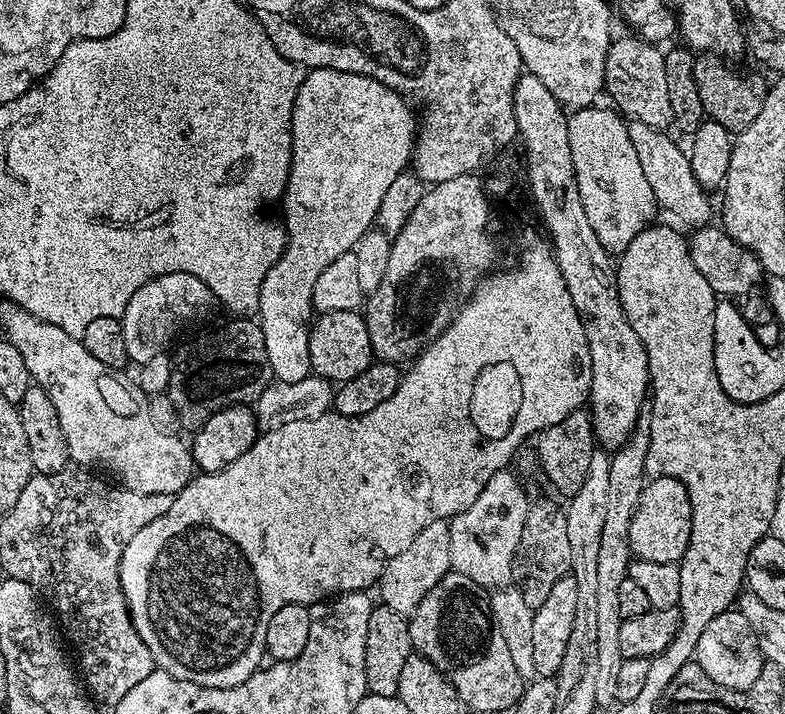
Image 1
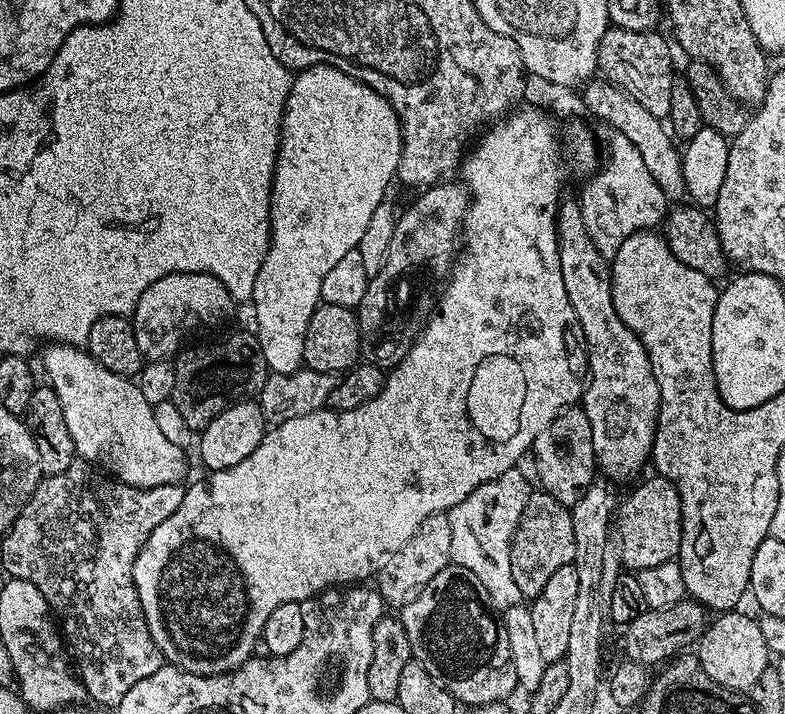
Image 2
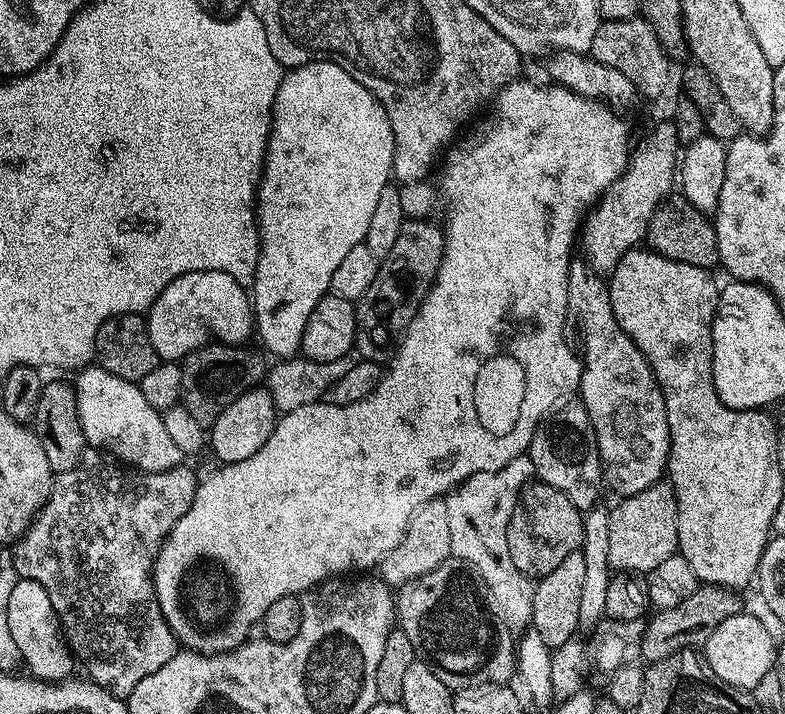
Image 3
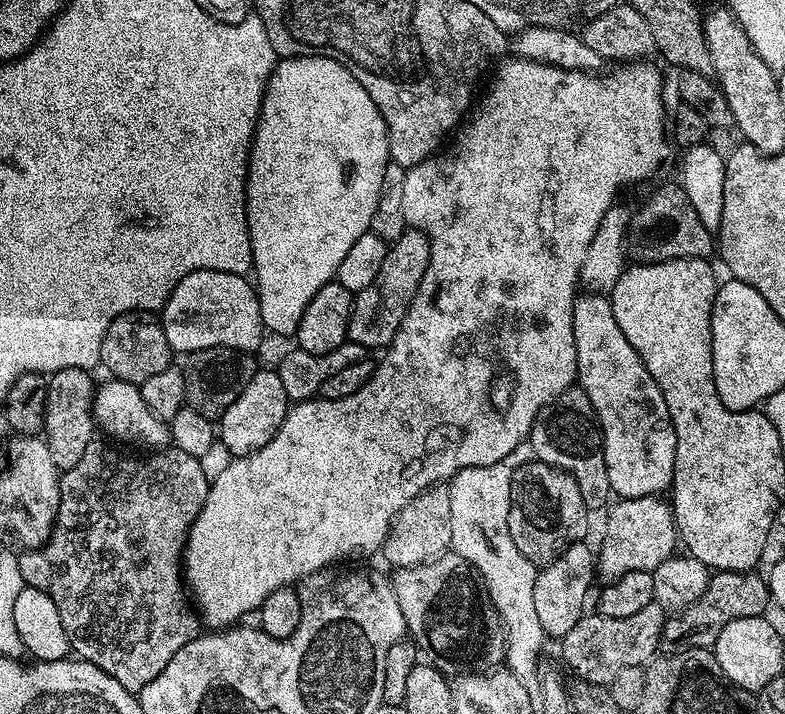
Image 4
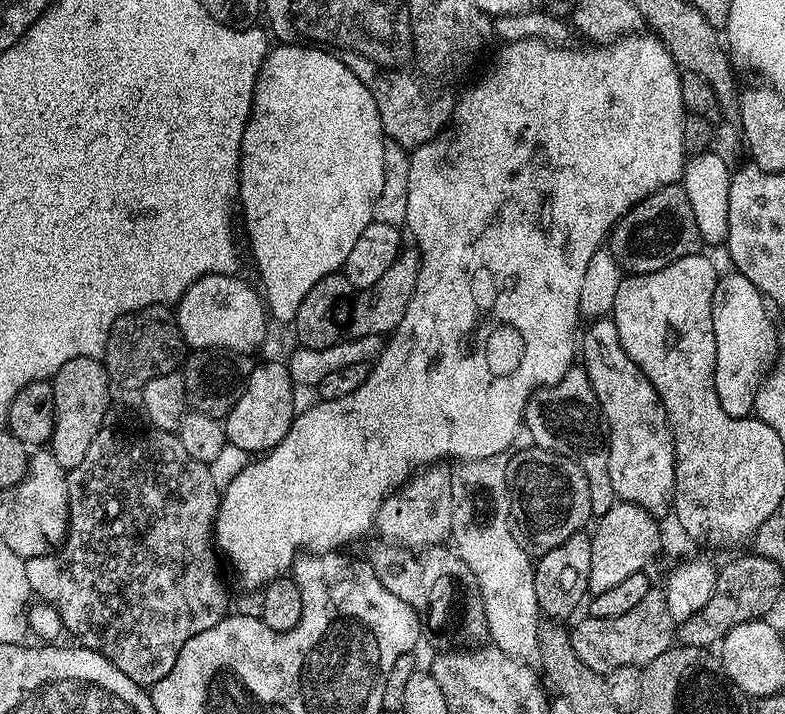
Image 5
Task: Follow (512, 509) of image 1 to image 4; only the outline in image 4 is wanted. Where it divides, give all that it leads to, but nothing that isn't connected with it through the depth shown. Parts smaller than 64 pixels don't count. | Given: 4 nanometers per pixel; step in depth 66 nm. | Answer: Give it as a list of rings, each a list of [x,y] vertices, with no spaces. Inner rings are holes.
[[[527,443],[520,444],[510,459],[499,460],[490,466],[461,468],[457,476],[447,481],[446,487],[450,494],[451,551],[476,569],[500,615],[500,623],[504,626],[504,664],[507,671],[512,672],[528,692],[536,694],[540,690],[540,651],[546,643],[542,622],[538,622],[534,607],[534,582],[538,568],[521,554],[518,546],[514,546],[508,525],[514,465],[526,464],[533,456]]]

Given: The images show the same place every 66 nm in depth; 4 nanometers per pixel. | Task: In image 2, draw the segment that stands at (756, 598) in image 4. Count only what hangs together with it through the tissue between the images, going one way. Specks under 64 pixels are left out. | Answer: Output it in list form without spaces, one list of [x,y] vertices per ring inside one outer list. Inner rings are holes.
[[[685,598],[674,606],[665,608],[648,608],[638,614],[638,618],[631,620],[623,629],[624,632],[624,653],[629,660],[637,660],[645,666],[663,665],[673,659],[677,654],[697,643],[703,636],[705,628],[710,623],[709,613],[703,604],[697,600]],[[708,615],[708,616],[707,616]]]

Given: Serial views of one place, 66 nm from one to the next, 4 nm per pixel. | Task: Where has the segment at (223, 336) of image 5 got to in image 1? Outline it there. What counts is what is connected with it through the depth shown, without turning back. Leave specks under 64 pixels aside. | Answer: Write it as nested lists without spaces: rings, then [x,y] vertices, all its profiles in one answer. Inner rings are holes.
[[[175,271],[174,274],[162,275],[140,286],[128,301],[124,315],[119,317],[129,361],[139,366],[150,362],[150,358],[158,358],[158,354],[168,352],[168,343],[179,334],[180,327],[198,319],[212,304],[212,291],[194,274]]]

